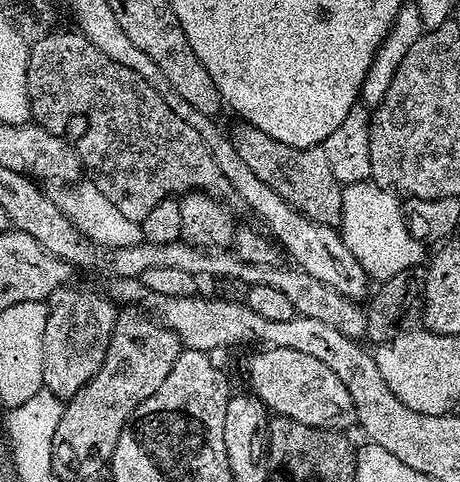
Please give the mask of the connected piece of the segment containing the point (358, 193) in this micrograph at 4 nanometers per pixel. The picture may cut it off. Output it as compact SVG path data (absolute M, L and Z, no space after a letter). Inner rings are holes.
M370 180L346 184L342 188L339 234L347 249L350 249L363 265L364 271L372 280L379 283L388 280L386 275L377 277L377 271L381 271L381 267L393 267L393 271L399 273L403 269L420 266L426 258L425 245L417 238L413 238L405 225L400 200L393 192ZM389 255L401 255L401 259L393 263Z

